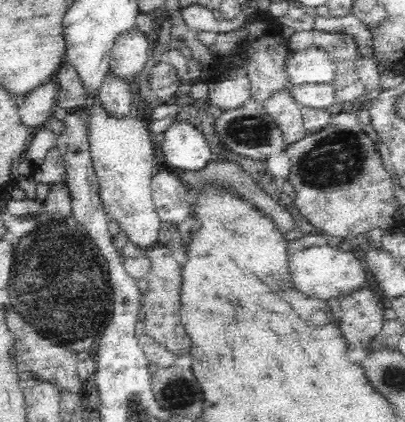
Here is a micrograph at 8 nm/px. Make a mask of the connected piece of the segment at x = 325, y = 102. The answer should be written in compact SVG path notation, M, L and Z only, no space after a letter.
M332 83L291 85L291 98L302 107L336 110L335 87Z

